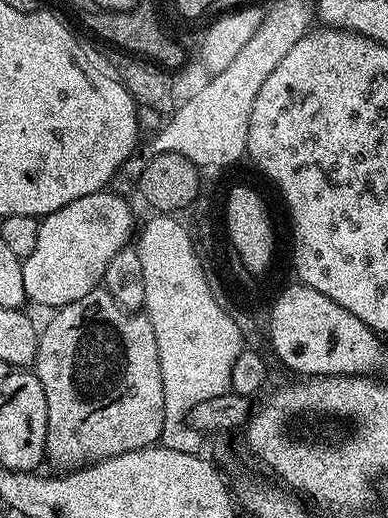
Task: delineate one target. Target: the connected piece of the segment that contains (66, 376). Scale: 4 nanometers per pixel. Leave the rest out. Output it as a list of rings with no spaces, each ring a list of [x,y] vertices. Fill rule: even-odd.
[[[96,289],[85,293],[81,301],[73,301],[69,305],[58,308],[55,315],[47,324],[42,324],[39,333],[39,344],[35,354],[33,373],[41,381],[41,389],[44,390],[45,405],[47,406],[47,446],[45,459],[55,467],[61,469],[78,469],[108,459],[114,455],[120,455],[126,451],[136,451],[142,447],[149,447],[160,442],[165,421],[165,389],[161,385],[161,361],[157,357],[157,337],[153,333],[153,325],[148,321],[146,314],[132,313],[121,309],[113,297],[102,289]]]

